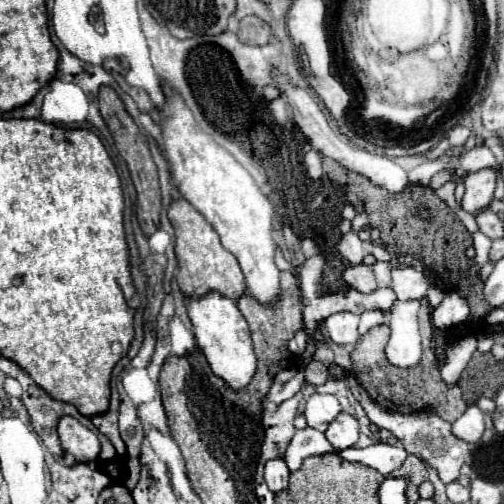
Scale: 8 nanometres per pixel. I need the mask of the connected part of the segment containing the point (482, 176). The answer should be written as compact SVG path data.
M484 168L484 170L478 170L478 172L474 172L466 178L466 182L464 182L466 194L460 202L466 212L476 212L476 210L490 204L494 188L496 188L498 174L500 174L500 170Z

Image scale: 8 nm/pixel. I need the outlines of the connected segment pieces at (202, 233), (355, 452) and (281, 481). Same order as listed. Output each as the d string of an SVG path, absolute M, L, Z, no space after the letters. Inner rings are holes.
M186 200L172 202L168 218L176 230L176 256L178 256L178 286L186 298L200 298L210 292L218 292L230 300L238 300L246 292L246 280L238 266L238 260L220 244L216 230L204 220L204 216Z
M372 444L368 448L344 448L334 452L336 456L340 456L346 462L362 462L366 466L372 466L376 470L380 470L382 474L390 474L392 470L400 468L408 456L408 452L404 450L402 444L390 446L390 444Z
M274 458L274 460L266 462L264 480L272 492L284 490L288 486L288 476L290 476L290 470L288 470L284 458Z

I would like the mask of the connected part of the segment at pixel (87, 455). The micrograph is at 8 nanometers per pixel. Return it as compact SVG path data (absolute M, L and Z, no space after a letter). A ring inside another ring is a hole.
M64 416L58 424L62 448L76 458L76 462L94 462L100 454L100 440L76 418Z

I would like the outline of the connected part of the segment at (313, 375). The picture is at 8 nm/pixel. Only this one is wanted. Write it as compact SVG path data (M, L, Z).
M310 362L306 366L306 382L314 384L314 386L322 386L328 378L326 378L326 366L318 366L320 362Z

